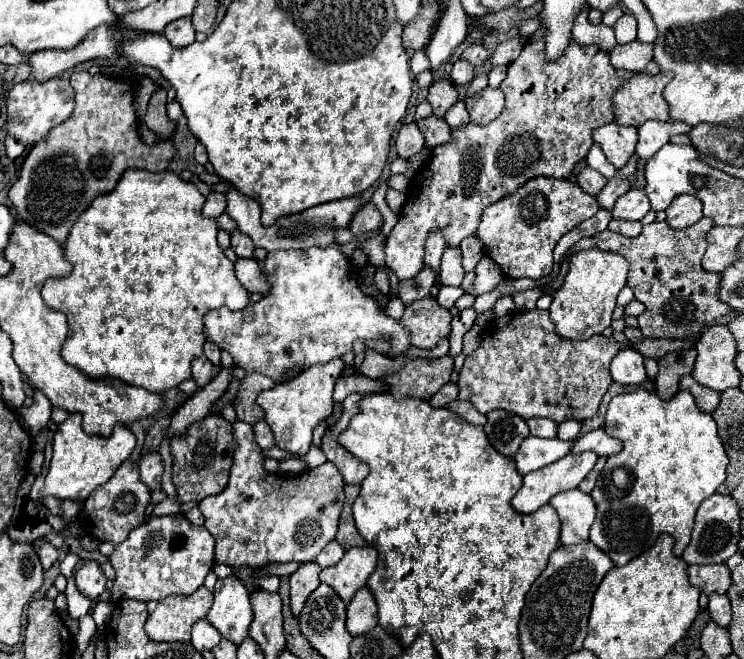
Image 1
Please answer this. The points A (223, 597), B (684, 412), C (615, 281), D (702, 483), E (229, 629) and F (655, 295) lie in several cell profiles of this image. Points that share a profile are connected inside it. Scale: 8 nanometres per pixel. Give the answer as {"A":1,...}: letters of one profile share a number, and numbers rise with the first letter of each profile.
{"A":1,"B":2,"C":3,"D":2,"E":1,"F":4}

